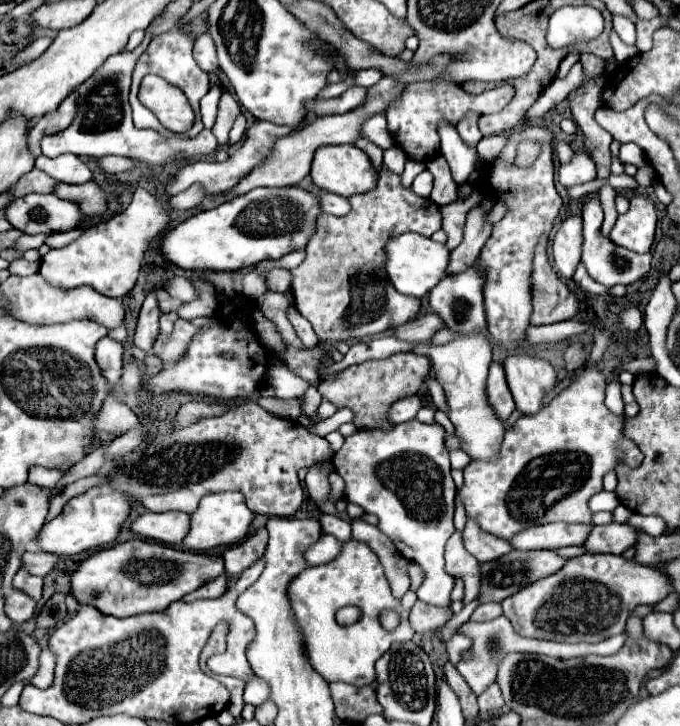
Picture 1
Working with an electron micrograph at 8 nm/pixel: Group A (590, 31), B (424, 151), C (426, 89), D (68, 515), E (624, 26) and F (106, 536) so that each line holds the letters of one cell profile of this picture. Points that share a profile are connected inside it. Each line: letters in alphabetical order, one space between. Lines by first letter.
A
B C
D F
E

